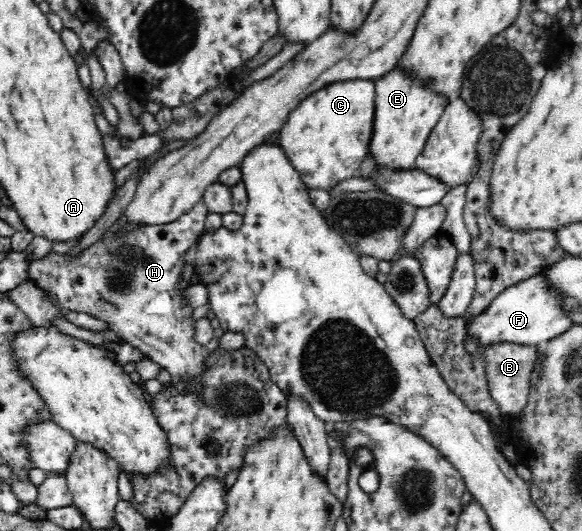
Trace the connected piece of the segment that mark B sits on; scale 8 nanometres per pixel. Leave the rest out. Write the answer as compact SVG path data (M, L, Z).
M501 344L485 349L484 355L491 396L501 406L501 412L519 413L526 404L530 381L535 376L535 365L539 363L540 346Z

